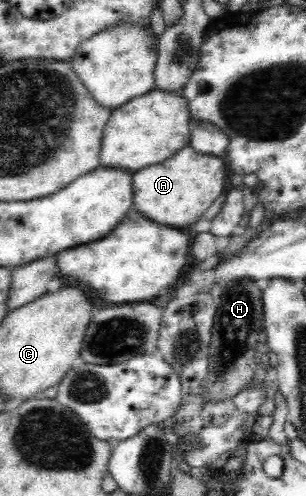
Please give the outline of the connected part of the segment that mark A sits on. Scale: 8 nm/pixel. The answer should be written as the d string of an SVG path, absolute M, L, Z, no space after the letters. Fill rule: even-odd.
M191 146L182 147L169 159L133 173L134 207L161 225L191 230L213 201L227 189L228 169L221 156L199 153Z

